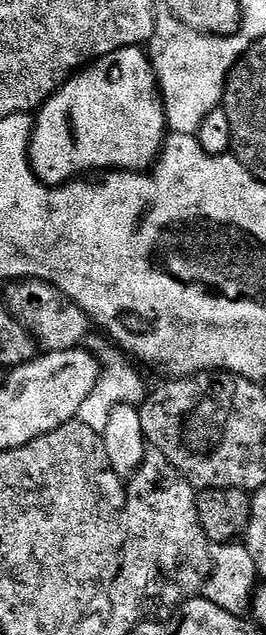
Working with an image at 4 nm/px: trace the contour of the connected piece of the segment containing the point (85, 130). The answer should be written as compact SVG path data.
M123 47L109 55L103 55L101 59L88 64L87 67L76 72L68 82L51 95L43 107L40 108L34 119L32 128L32 144L28 146L28 157L32 160L32 172L38 176L48 187L61 187L64 183L71 183L79 180L87 171L100 171L96 173L111 173L113 171L138 171L147 172L160 158L164 150L164 140L169 134L167 113L164 110L164 103L161 99L160 86L157 83L155 69L152 67L152 60L140 47Z

